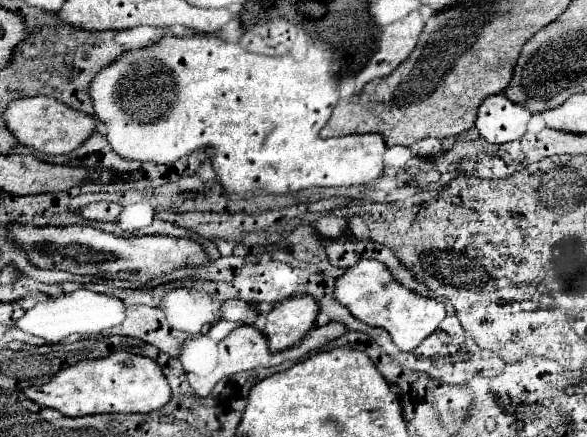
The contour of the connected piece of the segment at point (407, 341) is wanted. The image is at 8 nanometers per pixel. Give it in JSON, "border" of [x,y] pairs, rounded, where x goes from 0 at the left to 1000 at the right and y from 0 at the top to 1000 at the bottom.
{"border":[[[615,595],[605,609],[591,613],[584,632],[571,641],[567,682],[591,700],[608,732],[629,746],[656,751],[666,764],[676,796],[687,805],[707,801],[727,769],[741,760],[748,737],[758,728],[758,700],[751,691],[687,659],[666,636],[659,609],[632,595]]]}

